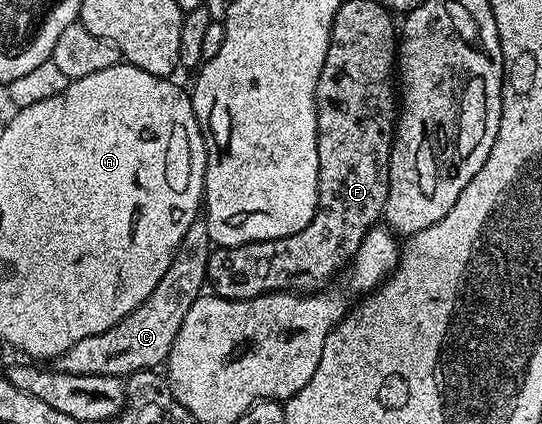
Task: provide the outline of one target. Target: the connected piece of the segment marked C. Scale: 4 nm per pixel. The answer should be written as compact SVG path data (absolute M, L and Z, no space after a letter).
M197 218L190 230L186 230L186 238L182 238L170 262L170 270L162 274L162 282L154 286L150 298L146 298L146 302L126 314L126 318L110 326L110 330L102 330L102 334L82 338L82 342L74 342L74 346L70 346L70 350L66 350L64 355L59 357L59 371L76 375L114 375L127 378L136 372L161 367L173 348L182 319L205 291L208 260L213 251L214 245L208 233L208 225L203 219Z

